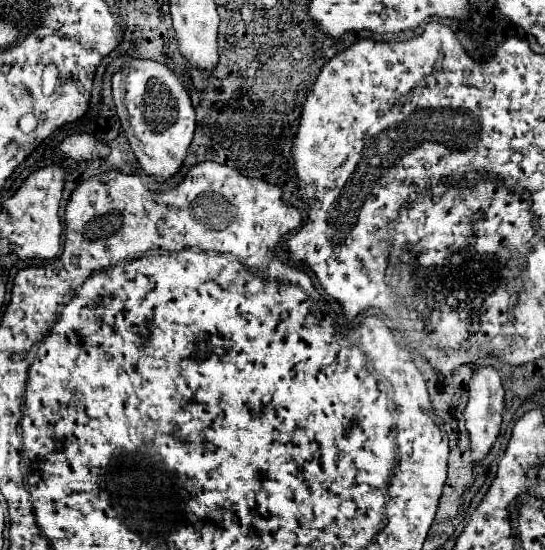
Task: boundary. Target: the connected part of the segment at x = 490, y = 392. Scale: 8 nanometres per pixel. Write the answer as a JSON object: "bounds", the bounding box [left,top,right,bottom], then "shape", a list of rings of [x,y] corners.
{"bounds":[463,365,505,461],"shape":[[[491,365],[477,367],[473,377],[471,377],[471,383],[469,383],[469,403],[467,403],[467,409],[463,413],[465,423],[467,423],[467,431],[469,431],[469,437],[471,437],[473,461],[481,461],[489,453],[491,445],[495,443],[495,439],[499,435],[503,397],[505,397],[505,389],[503,389],[501,373]]]}

